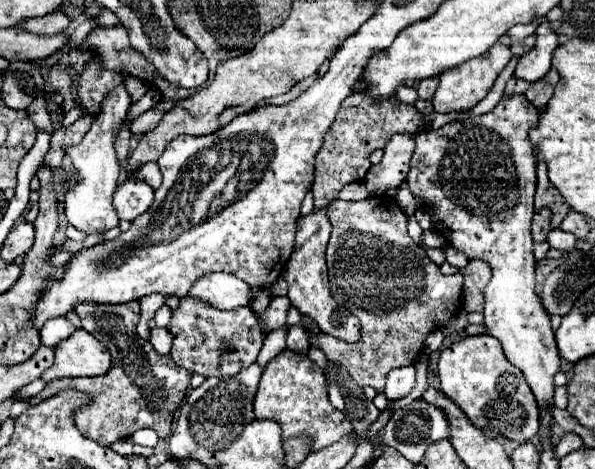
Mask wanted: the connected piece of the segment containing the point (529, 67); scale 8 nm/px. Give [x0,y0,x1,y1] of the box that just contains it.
[514,22,558,82]

